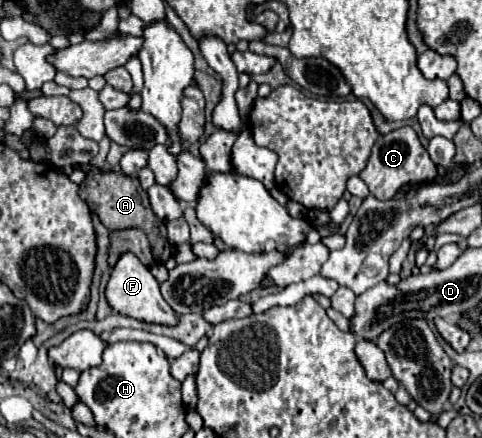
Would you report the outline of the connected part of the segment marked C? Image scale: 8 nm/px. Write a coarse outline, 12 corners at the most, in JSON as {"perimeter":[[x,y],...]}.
{"perimeter":[[411,126],[379,136],[359,178],[379,200],[437,166]]}

